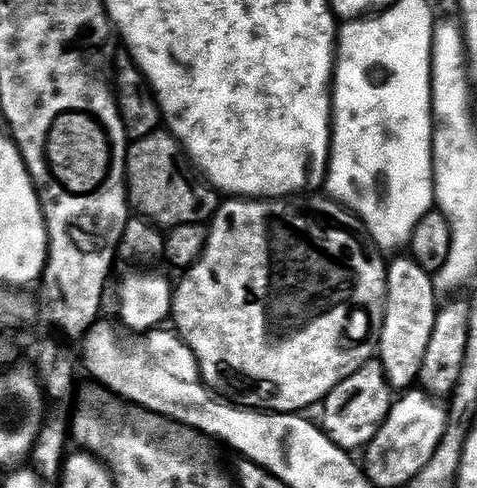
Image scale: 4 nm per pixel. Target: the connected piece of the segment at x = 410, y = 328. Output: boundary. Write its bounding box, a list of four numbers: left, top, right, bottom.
[379,256,439,392]

